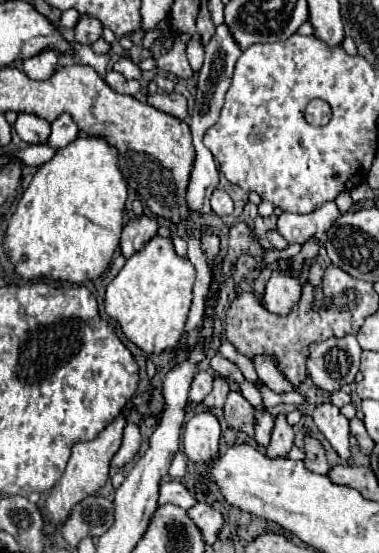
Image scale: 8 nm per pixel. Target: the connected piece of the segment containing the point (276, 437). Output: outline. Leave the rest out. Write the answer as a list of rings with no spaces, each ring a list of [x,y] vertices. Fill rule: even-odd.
[[[279,413],[271,433],[271,443],[267,445],[265,453],[269,453],[269,457],[287,457],[287,451],[293,445],[293,437],[293,427],[287,423],[287,417]]]

